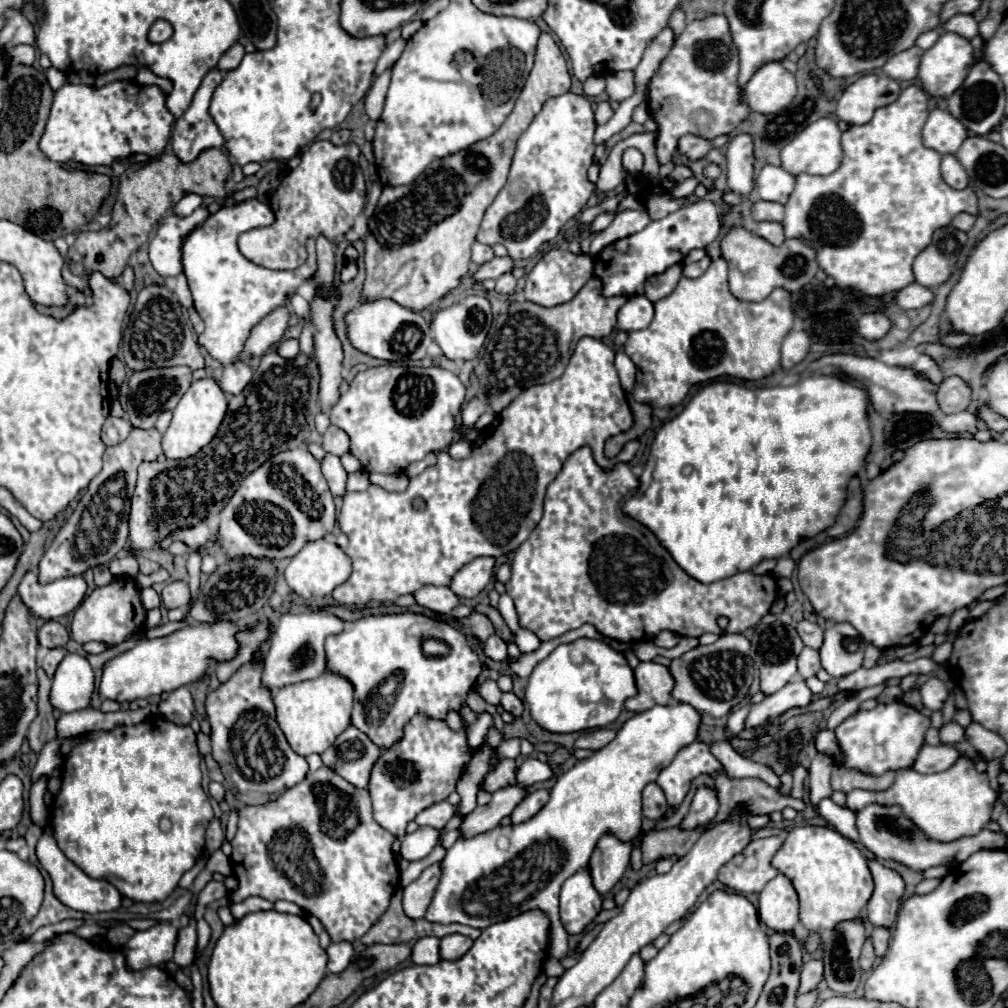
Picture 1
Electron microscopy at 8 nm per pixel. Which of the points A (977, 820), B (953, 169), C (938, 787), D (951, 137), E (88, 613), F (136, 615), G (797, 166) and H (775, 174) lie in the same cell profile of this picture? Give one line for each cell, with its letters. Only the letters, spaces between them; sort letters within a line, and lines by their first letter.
A C
B
D
E F
G
H

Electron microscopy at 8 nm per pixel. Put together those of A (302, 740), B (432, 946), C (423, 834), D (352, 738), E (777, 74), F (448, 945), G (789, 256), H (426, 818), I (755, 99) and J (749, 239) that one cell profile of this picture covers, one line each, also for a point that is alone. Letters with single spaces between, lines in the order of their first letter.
A
B
C
D
E I
F
G J
H

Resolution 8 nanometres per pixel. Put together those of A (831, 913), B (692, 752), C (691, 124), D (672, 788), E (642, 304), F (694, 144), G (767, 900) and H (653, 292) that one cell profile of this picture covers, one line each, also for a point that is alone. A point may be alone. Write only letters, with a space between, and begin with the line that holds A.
A
B D
C
E
F
G
H

